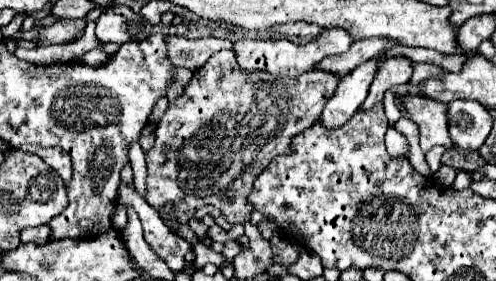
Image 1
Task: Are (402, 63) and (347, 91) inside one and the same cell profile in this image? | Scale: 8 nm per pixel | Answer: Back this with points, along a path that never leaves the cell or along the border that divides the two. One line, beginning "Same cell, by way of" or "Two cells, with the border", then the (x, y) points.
Two cells, with the border (362, 108), (362, 104), (365, 102), (365, 99), (369, 94), (371, 83), (375, 78), (378, 68)

